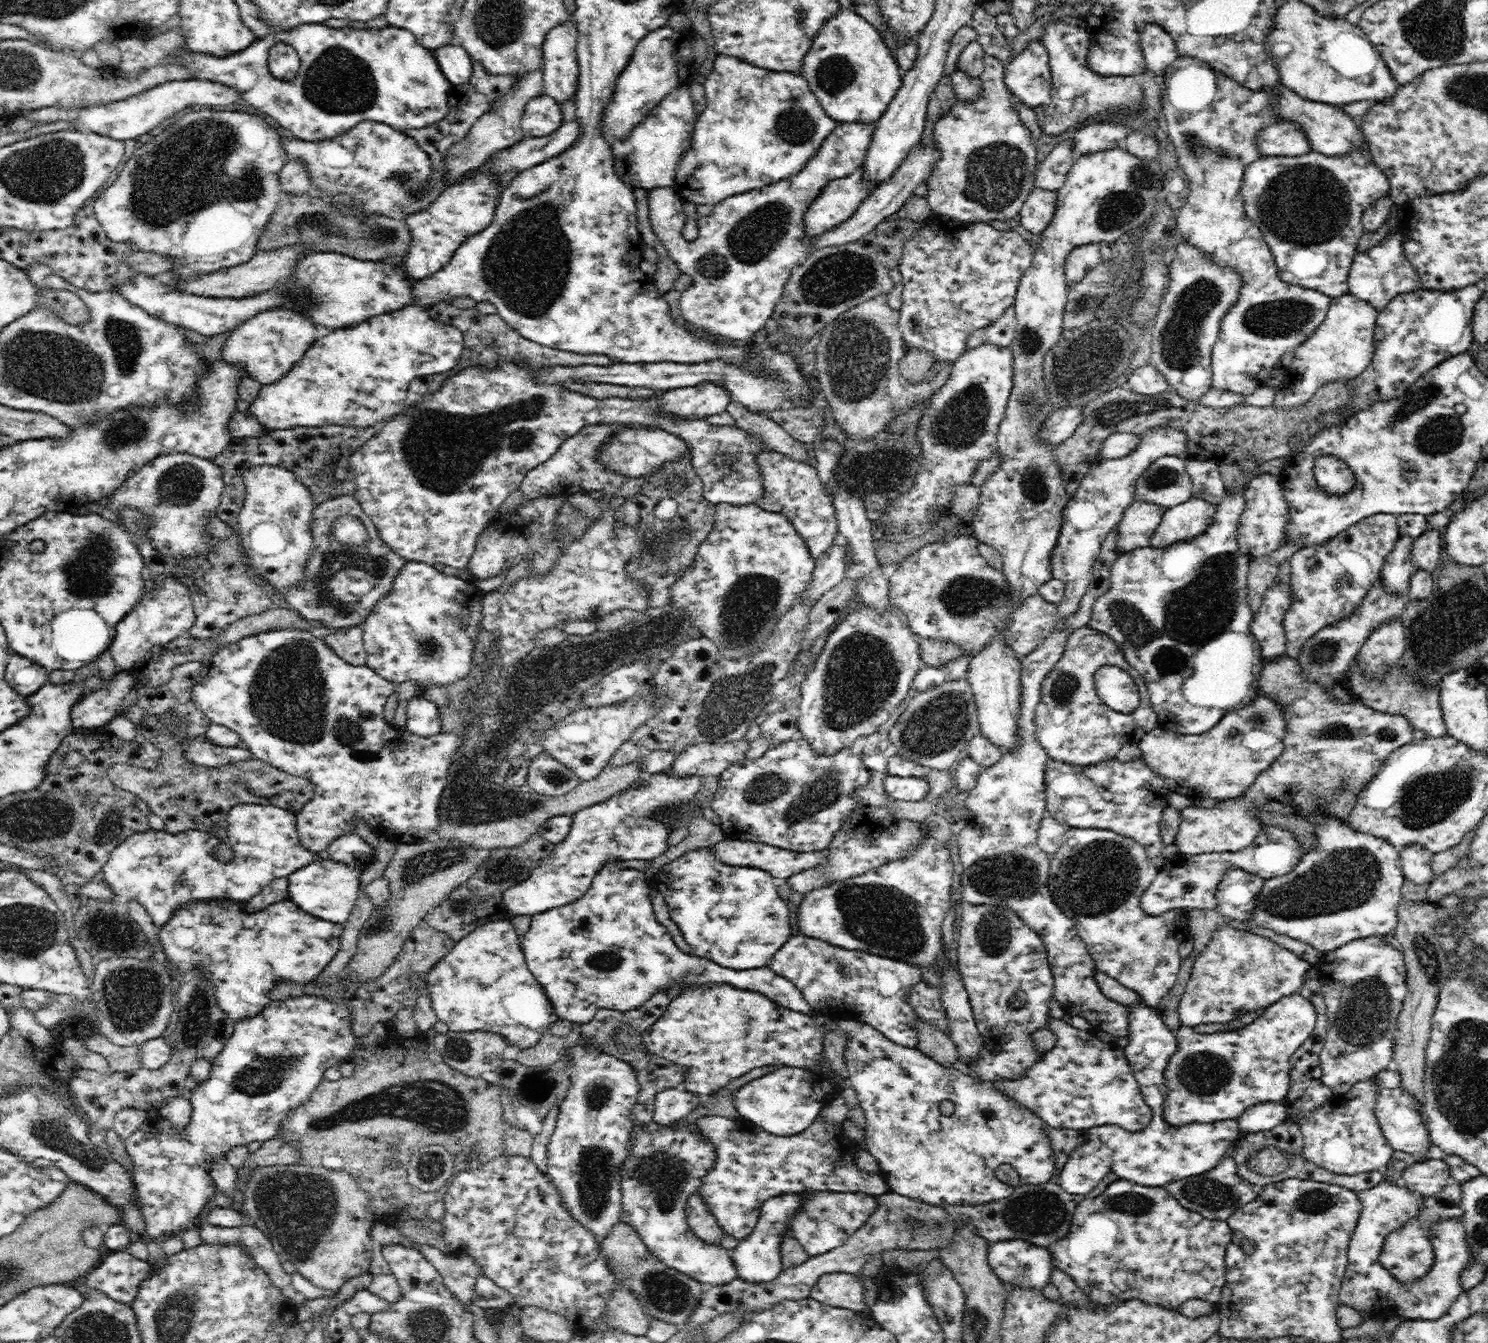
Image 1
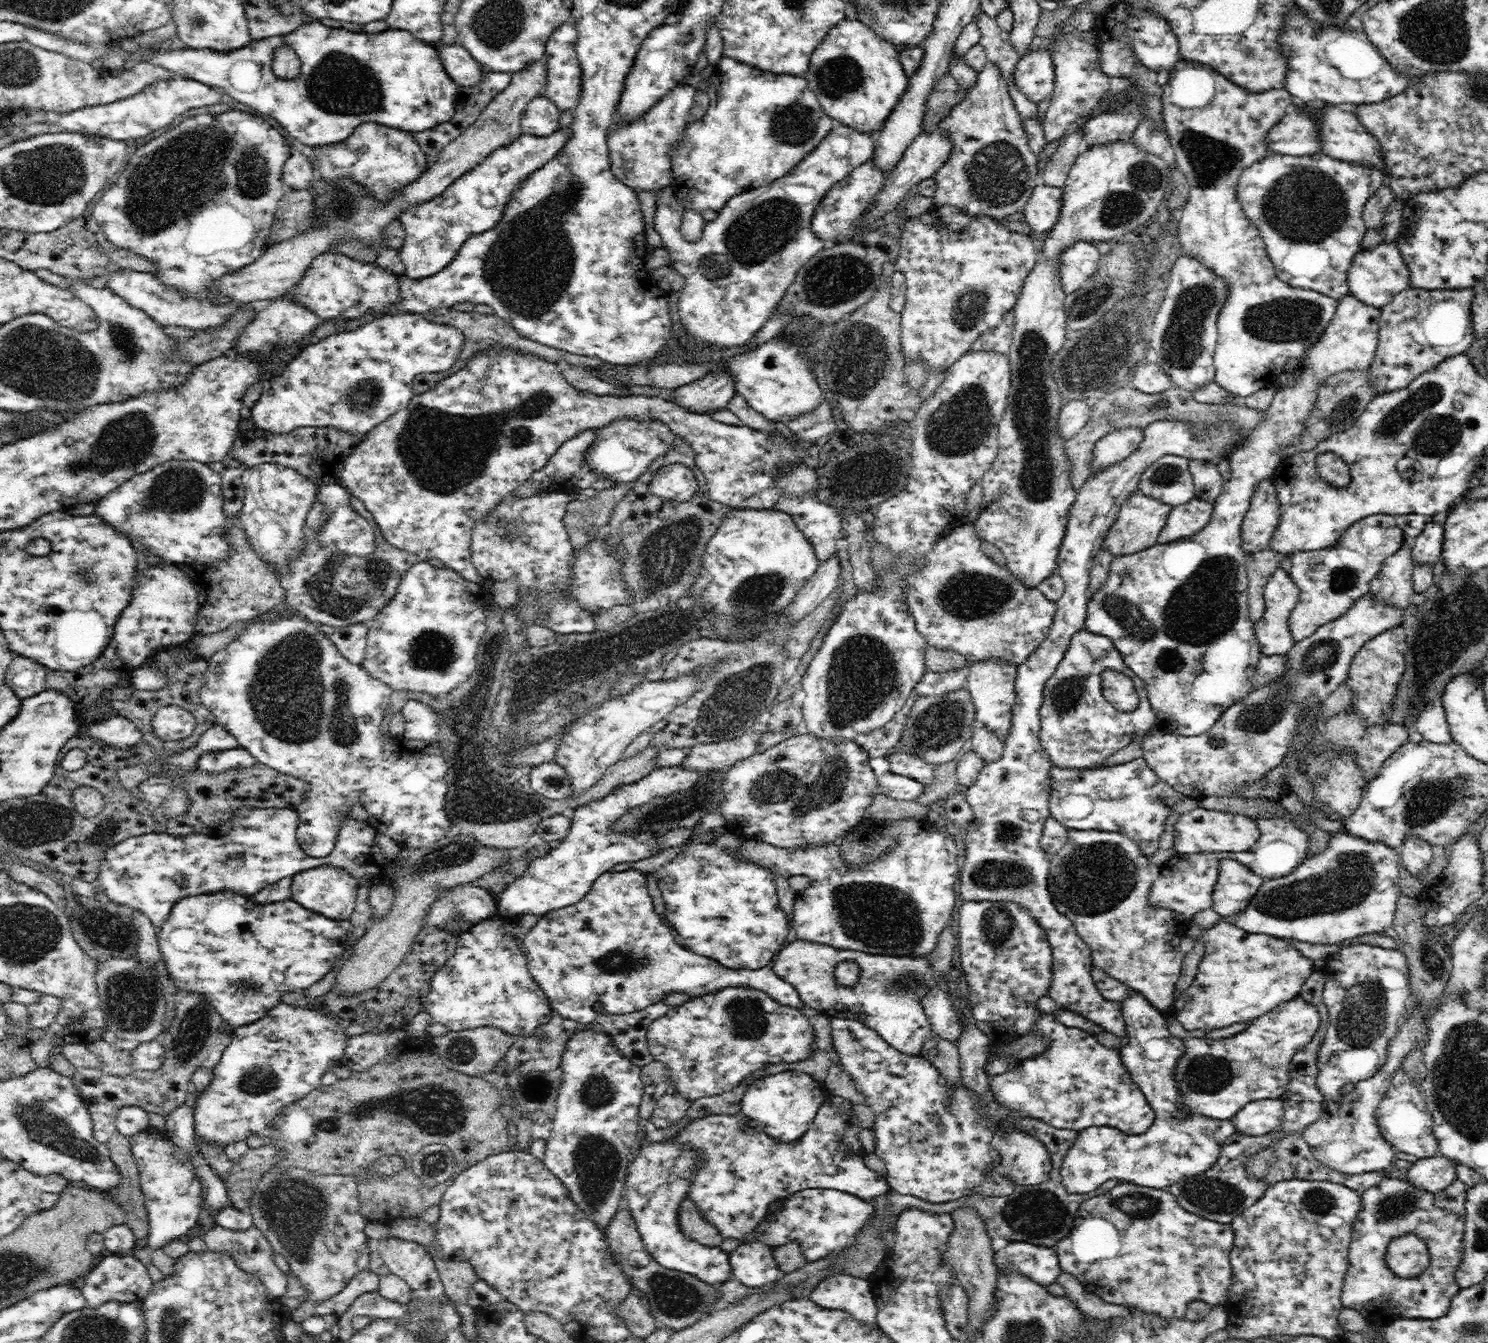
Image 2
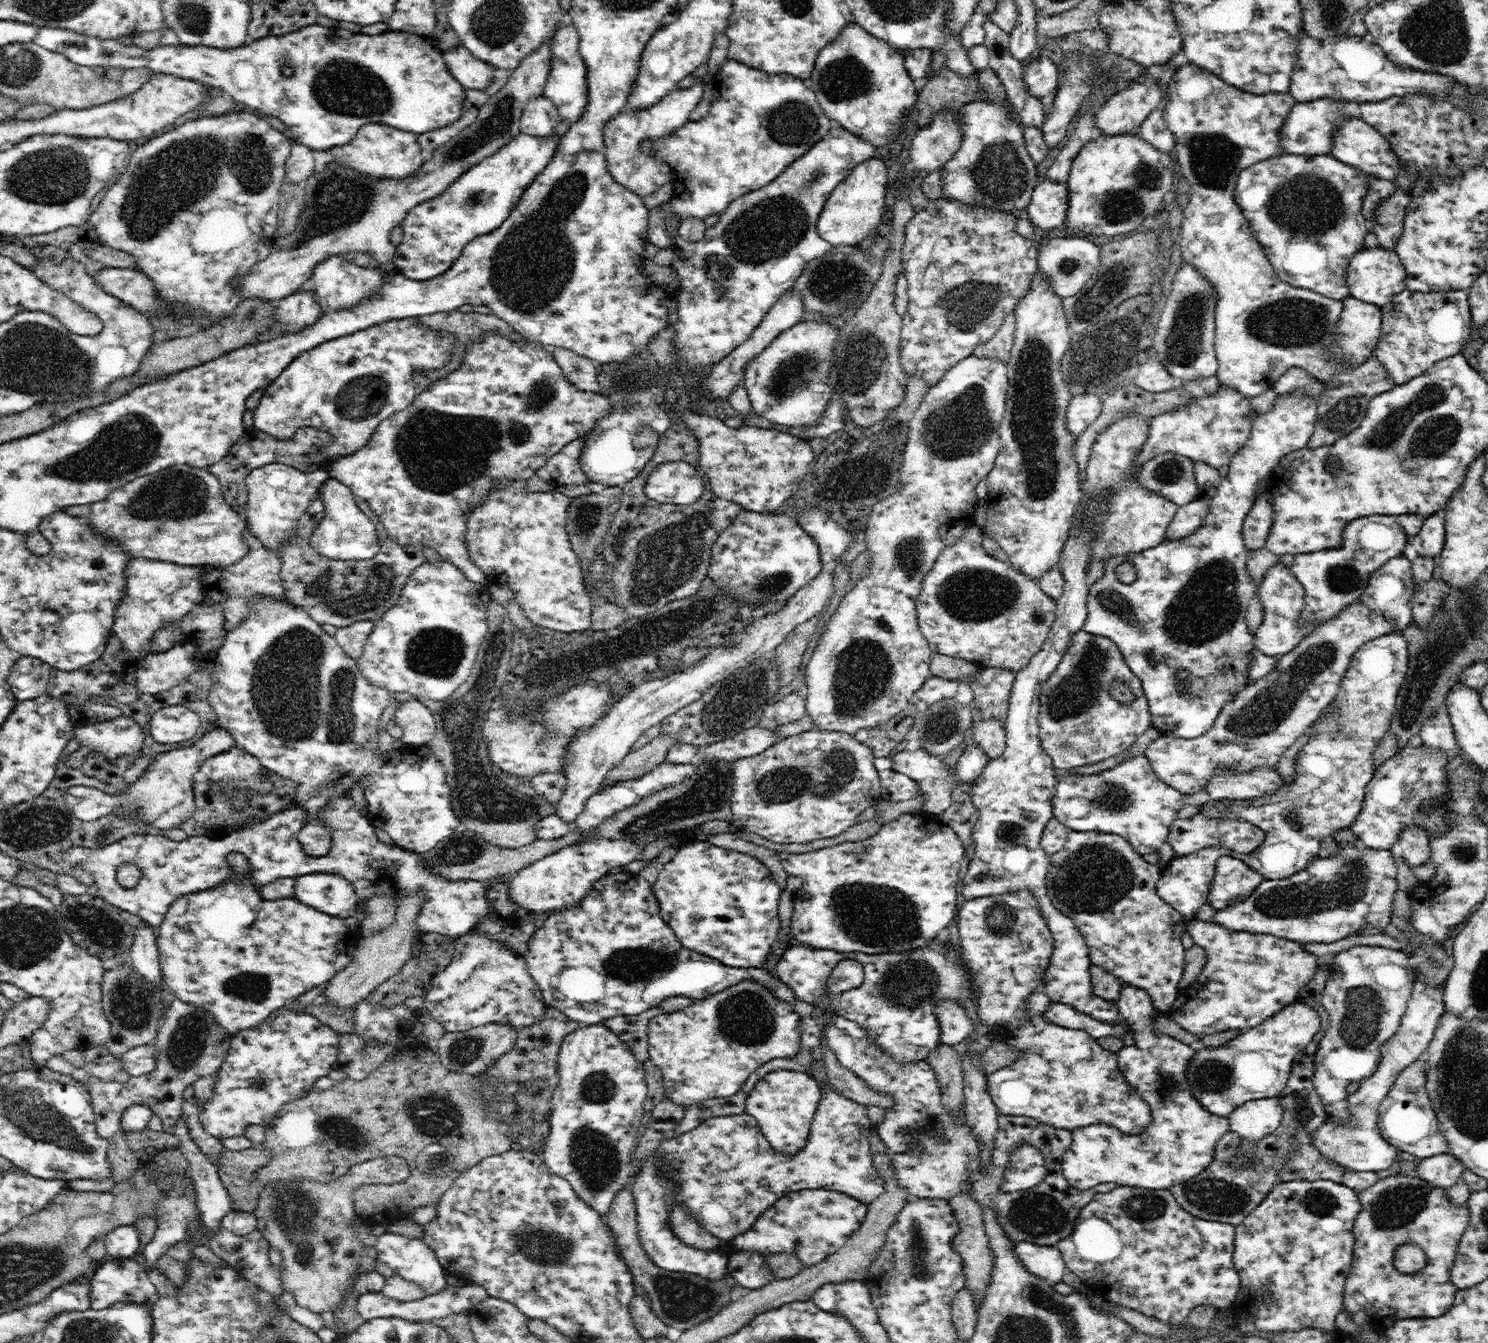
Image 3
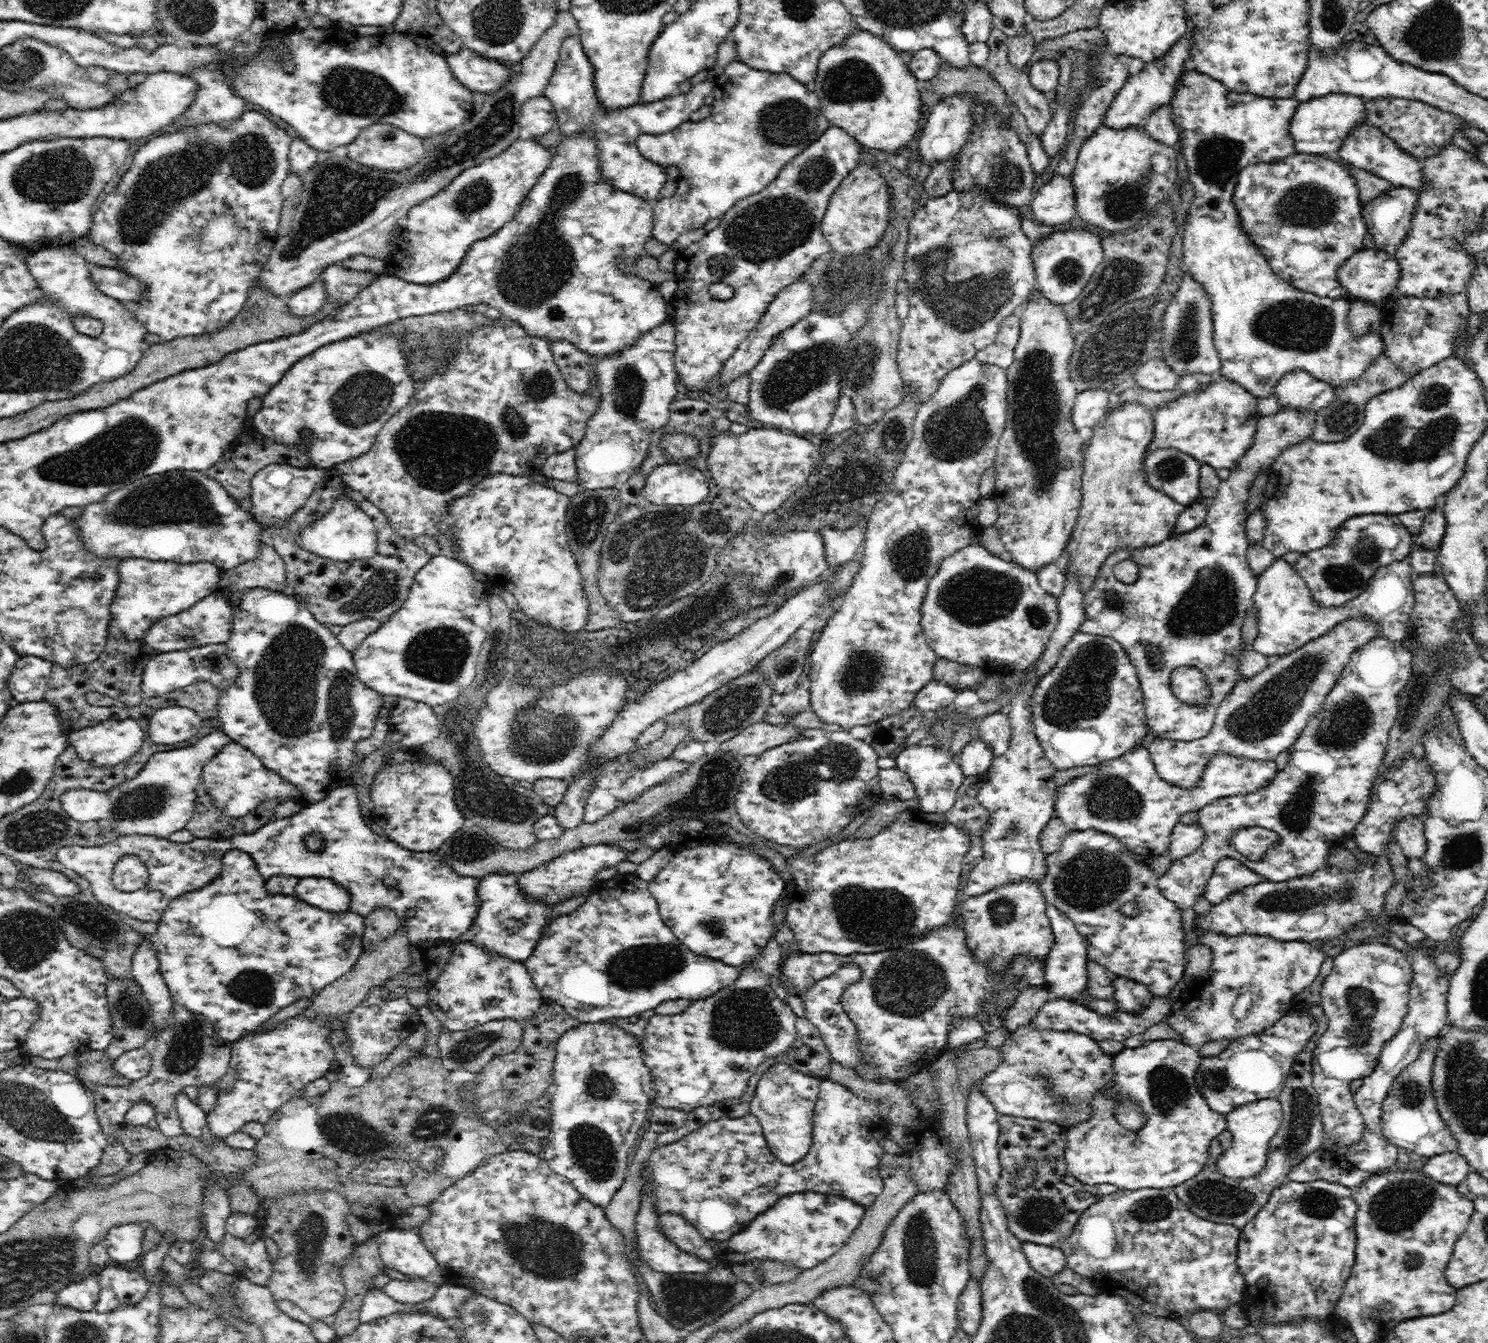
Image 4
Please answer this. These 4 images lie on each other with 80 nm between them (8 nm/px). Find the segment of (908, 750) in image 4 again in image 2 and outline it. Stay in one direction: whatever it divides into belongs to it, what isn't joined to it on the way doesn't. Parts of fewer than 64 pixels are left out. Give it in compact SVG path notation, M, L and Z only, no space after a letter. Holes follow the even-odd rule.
M899 750L891 752L887 759L893 774L912 778L925 787L932 785L935 780L935 766L914 754L906 754Z

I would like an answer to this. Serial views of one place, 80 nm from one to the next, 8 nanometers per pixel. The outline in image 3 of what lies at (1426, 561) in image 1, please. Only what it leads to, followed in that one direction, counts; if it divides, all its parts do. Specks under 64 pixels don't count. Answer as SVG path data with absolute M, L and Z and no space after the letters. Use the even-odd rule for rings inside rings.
M1436 512L1427 517L1412 540L1412 546L1416 549L1418 556L1439 557L1445 543L1445 519L1443 514Z

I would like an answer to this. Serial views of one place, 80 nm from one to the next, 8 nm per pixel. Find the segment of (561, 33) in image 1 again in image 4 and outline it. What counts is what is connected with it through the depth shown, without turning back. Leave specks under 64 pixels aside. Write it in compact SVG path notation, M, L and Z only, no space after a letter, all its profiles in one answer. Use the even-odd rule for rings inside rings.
M570 34L560 46L559 58L543 95L554 106L557 124L564 137L572 136L580 130L589 130L593 134L597 140L597 157L604 182L622 192L635 194L654 203L667 181L667 167L644 158L637 147L637 138L641 134L659 135L676 130L690 118L692 112L696 112L704 104L704 98L712 89L713 83L706 79L706 82L694 85L686 94L680 93L659 101L638 102L626 108L606 111L596 97L592 63L582 49L581 38Z

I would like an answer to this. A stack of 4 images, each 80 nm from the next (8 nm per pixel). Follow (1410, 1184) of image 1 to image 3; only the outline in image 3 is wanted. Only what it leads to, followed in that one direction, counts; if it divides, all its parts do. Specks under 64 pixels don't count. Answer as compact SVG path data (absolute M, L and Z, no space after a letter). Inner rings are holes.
M1446 1153L1422 1159L1416 1166L1416 1172L1423 1181L1446 1190L1458 1182L1464 1168L1460 1159Z

